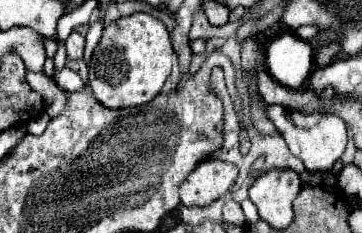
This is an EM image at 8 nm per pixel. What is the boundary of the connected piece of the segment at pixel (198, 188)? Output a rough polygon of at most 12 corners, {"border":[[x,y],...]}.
{"border":[[205,159],[179,187],[183,205],[211,205],[237,167]]}

